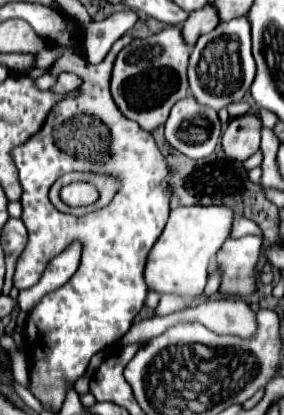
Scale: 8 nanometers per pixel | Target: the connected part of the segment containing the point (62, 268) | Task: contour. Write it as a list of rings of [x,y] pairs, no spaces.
[[[73,242],[66,250],[54,257],[46,266],[40,280],[32,288],[20,290],[20,296],[18,296],[20,308],[24,312],[30,312],[34,308],[34,304],[44,295],[68,282],[78,269],[81,254],[82,245],[79,242]]]

